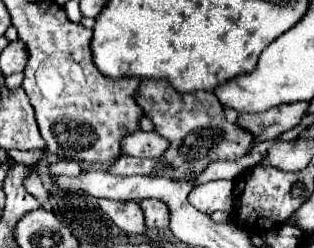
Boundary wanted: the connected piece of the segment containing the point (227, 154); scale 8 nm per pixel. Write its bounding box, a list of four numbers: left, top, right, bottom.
[136,79,254,181]

